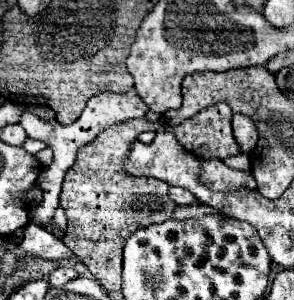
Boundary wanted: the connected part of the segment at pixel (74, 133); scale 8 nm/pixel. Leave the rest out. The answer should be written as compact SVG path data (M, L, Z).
M130 89L128 93L124 95L116 95L116 93L108 93L108 95L98 95L98 97L92 97L86 105L86 109L82 111L80 119L74 121L72 125L60 125L58 121L42 121L38 119L36 115L24 111L22 119L20 119L20 125L24 127L26 135L32 137L32 139L38 139L38 141L44 141L52 151L54 151L54 161L50 167L44 167L38 175L38 187L44 191L44 199L38 207L34 207L36 211L36 223L40 227L46 227L52 217L54 217L54 211L58 207L58 195L60 195L60 185L62 185L62 179L64 179L64 173L72 167L74 159L76 159L76 153L82 145L86 145L88 141L92 141L100 131L108 129L110 125L116 125L116 123L122 123L122 121L128 121L128 119L134 119L134 117L142 117L146 115L148 107L142 103L142 99L138 97L138 93L134 89Z

